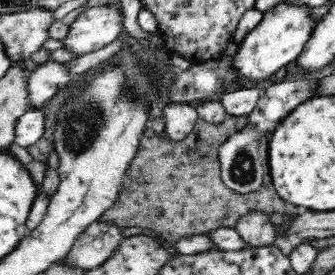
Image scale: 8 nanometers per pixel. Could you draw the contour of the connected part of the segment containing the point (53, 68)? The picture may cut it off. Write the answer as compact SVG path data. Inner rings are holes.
M45 62L31 67L27 77L28 109L43 111L44 103L51 101L63 85L74 79L75 77L67 72L67 67L61 63Z

